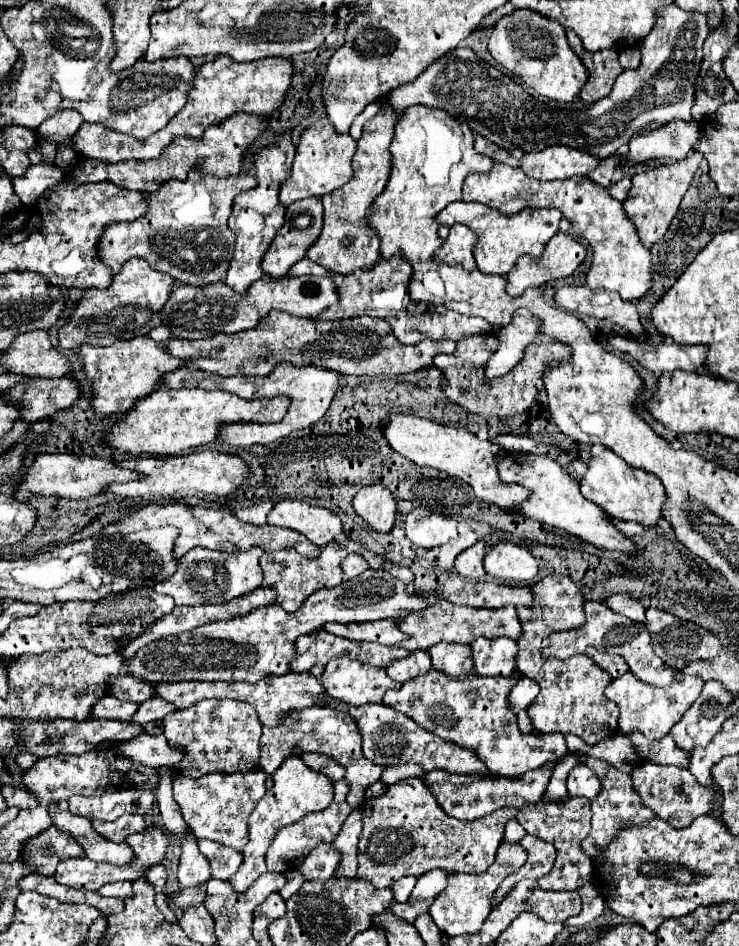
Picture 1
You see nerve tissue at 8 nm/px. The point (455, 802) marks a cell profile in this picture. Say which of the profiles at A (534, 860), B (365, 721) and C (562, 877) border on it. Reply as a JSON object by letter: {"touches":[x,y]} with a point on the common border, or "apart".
{"A":"apart","B":{"touches":[462,773]},"C":{"touches":[530,802]}}

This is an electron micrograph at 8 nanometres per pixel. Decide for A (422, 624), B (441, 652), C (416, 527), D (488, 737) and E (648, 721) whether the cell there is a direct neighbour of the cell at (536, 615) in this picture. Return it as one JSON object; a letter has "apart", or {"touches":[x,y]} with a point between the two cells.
{"A":{"touches":[519,622]},"B":"apart","C":"apart","D":{"touches":[552,733]},"E":{"touches":[614,703]}}

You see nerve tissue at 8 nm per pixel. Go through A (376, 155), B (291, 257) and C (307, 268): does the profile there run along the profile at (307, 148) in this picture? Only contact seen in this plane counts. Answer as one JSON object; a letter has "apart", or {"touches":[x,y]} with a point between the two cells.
{"A":{"touches":[352,172]},"B":{"touches":[304,198]},"C":"apart"}

